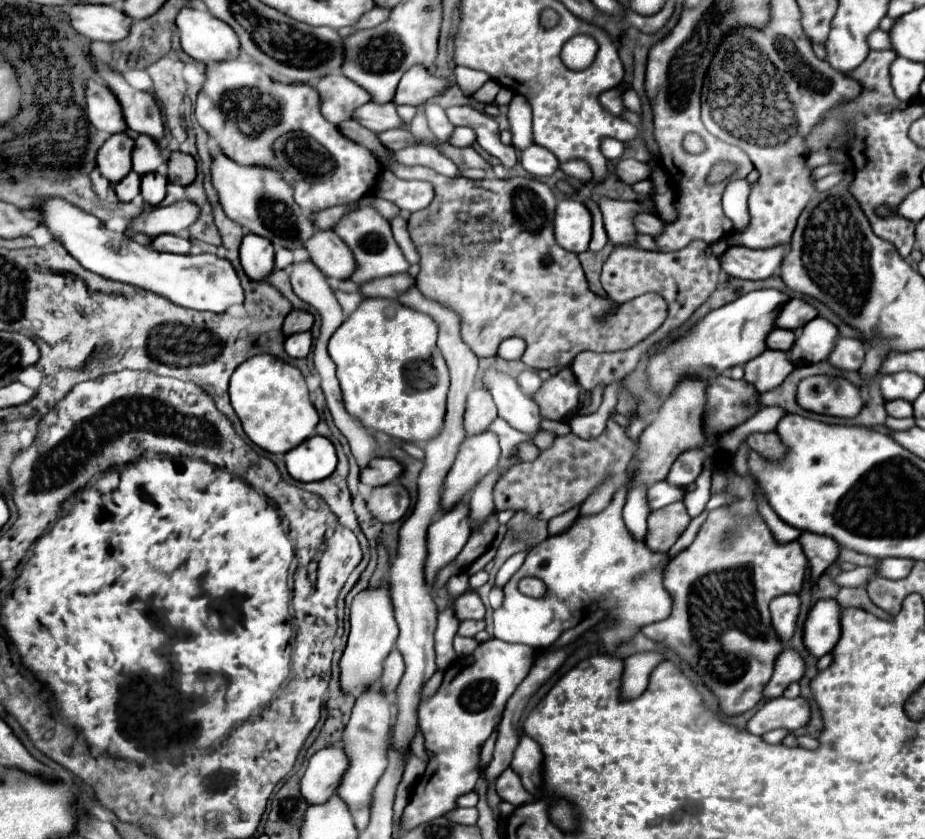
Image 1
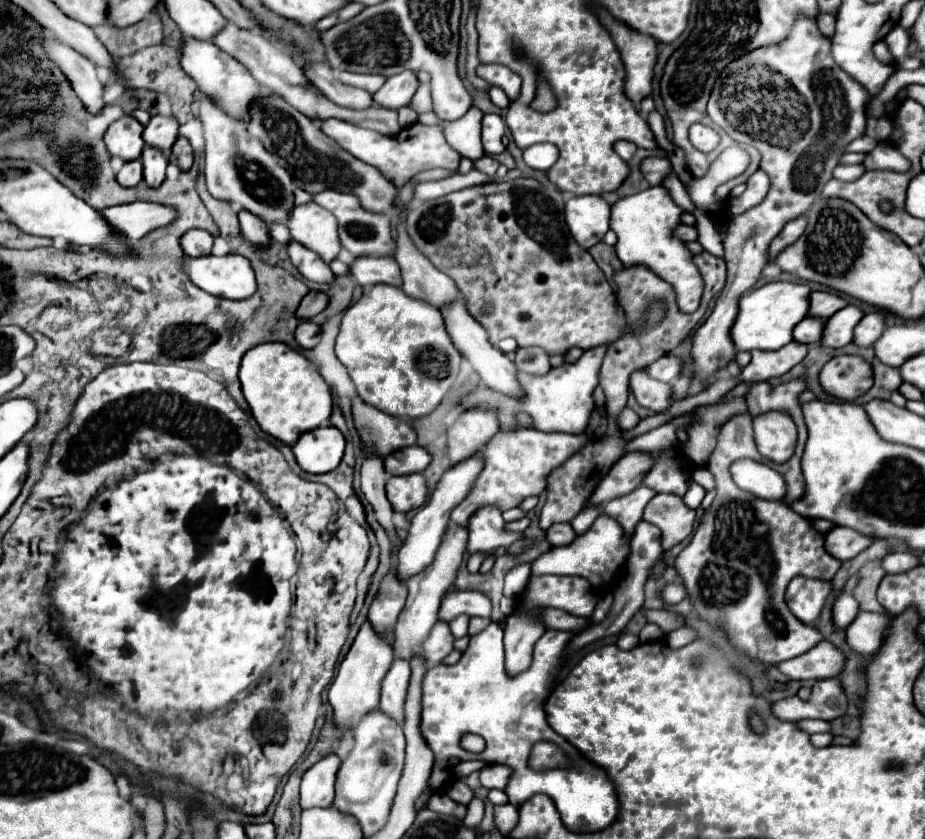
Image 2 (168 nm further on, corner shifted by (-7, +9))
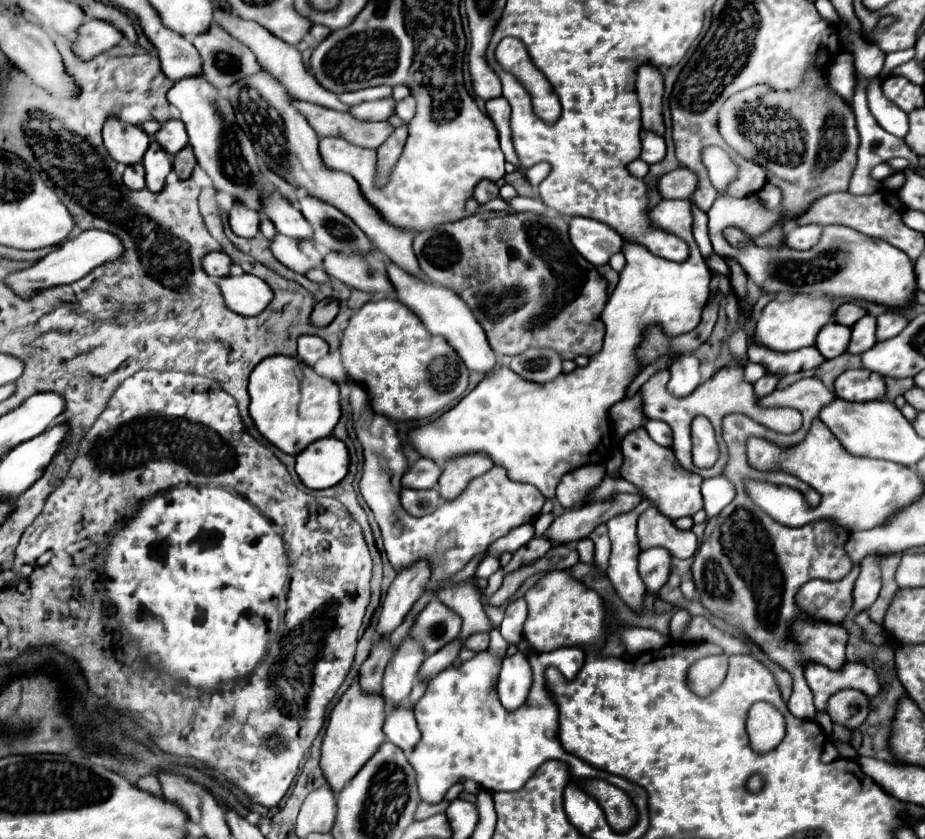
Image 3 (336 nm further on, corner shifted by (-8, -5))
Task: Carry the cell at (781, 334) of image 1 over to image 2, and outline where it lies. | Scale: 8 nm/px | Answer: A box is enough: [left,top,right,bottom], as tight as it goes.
[793,316,823,344]

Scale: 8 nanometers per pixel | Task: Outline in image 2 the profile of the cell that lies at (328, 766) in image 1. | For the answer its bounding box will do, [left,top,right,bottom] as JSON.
[301,754,341,808]

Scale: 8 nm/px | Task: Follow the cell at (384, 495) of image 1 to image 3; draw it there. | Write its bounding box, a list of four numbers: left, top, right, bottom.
[400,488,440,516]

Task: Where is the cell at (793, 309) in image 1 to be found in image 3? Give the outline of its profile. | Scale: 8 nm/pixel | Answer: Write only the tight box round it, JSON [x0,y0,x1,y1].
[834,302,866,326]

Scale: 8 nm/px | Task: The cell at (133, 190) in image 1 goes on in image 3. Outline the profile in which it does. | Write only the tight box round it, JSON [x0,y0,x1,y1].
[124,162,144,190]

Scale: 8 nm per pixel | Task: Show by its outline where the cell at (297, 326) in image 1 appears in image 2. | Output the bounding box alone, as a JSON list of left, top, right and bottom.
[297,292,327,320]

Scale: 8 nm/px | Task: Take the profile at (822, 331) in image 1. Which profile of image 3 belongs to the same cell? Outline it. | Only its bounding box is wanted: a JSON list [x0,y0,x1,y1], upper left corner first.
[848,316,876,354]

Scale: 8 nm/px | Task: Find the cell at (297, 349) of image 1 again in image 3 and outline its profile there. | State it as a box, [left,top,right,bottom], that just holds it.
[298,336,328,366]

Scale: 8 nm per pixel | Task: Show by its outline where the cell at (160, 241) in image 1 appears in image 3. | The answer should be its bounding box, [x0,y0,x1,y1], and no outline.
[202,252,232,278]

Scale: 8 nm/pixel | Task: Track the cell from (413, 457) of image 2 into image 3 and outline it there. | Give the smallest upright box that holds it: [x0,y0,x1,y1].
[402,458,442,490]

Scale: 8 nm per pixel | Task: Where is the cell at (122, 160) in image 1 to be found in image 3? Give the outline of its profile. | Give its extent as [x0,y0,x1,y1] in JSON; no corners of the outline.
[102,116,150,164]

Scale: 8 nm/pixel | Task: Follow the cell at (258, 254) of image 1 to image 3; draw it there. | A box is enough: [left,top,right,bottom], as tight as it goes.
[230,202,258,238]

